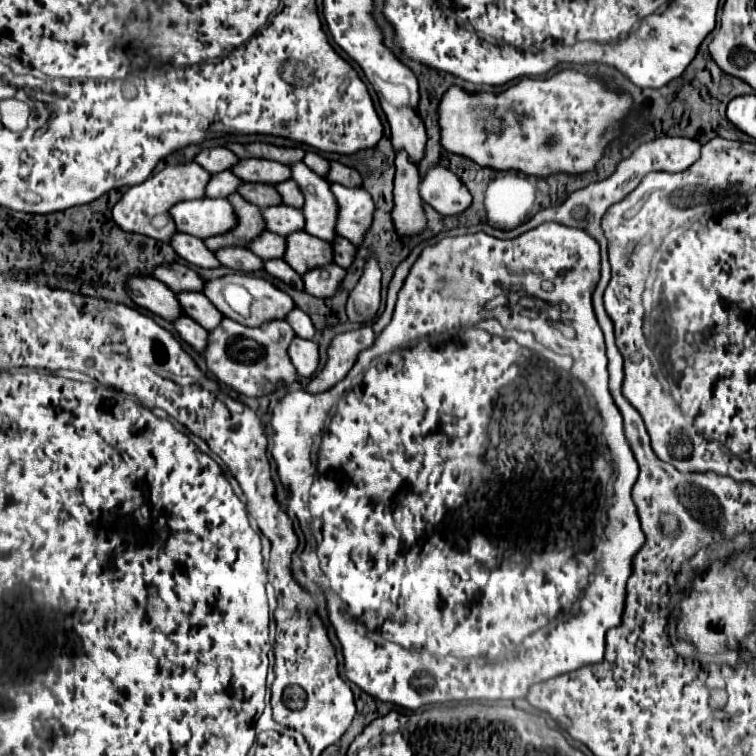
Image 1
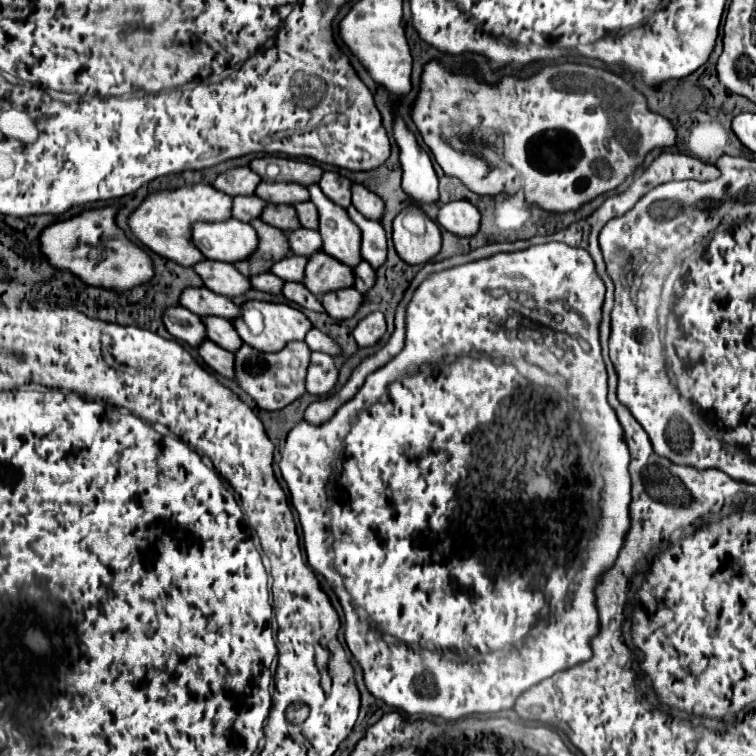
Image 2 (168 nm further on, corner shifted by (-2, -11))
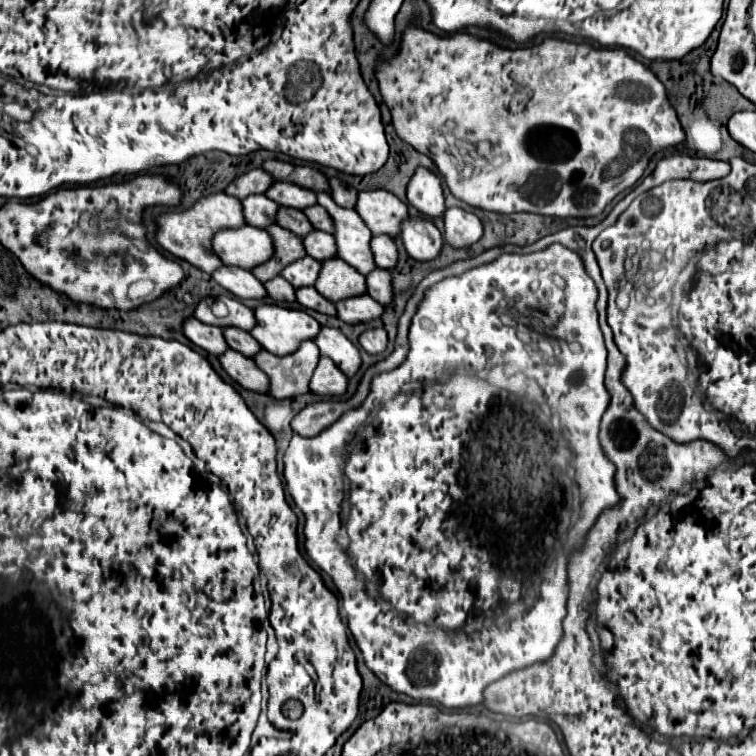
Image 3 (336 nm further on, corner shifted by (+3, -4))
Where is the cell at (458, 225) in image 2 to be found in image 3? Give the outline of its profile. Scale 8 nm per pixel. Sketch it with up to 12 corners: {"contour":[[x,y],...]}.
{"contour":[[445,211],[445,241],[471,247],[483,237],[477,215]]}

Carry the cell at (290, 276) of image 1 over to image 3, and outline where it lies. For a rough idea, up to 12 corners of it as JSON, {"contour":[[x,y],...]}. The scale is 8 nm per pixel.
{"contour":[[315,287],[297,289],[297,301],[307,309],[337,315],[335,305]]}

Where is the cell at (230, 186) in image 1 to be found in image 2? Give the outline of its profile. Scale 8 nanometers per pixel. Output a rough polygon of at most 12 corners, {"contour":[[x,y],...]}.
{"contour":[[234,196],[232,216],[242,222],[258,218],[264,200]]}

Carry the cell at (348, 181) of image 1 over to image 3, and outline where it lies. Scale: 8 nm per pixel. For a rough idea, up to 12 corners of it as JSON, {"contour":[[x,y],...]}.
{"contour":[[383,189],[355,209],[373,235],[399,237],[407,205]]}

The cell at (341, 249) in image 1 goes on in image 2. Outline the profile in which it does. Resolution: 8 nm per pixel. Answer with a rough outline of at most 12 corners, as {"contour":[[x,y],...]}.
{"contour":[[366,260],[354,268],[354,288],[364,294],[374,284],[374,268]]}

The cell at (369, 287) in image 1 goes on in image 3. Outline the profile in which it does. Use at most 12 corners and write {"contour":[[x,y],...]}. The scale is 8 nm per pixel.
{"contour":[[379,327],[359,337],[367,353],[379,355],[387,349],[387,333]]}

